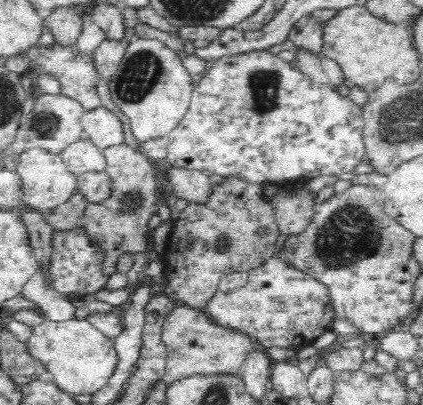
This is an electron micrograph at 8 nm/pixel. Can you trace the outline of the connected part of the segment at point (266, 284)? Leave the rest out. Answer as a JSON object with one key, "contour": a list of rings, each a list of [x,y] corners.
{"contour":[[[276,255],[250,270],[243,287],[231,293],[214,292],[202,310],[214,323],[244,332],[264,350],[272,347],[302,349],[325,330],[330,331],[334,319],[322,283]]]}

